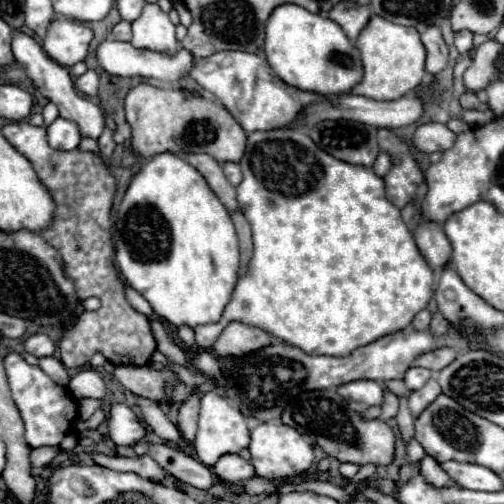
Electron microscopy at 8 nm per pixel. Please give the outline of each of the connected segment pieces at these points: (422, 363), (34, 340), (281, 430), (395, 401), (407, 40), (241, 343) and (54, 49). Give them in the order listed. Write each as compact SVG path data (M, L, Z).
M439 347L435 351L427 351L427 353L419 355L419 359L415 359L411 363L411 367L425 367L425 369L431 369L431 371L441 371L455 357L457 357L455 349L451 349L451 347Z
M31 335L27 341L25 341L25 351L35 355L35 357L47 357L47 355L53 355L55 351L55 345L53 341L47 337L47 335Z
M261 423L251 431L251 463L259 477L263 479L287 479L295 475L303 475L313 467L315 451L313 443L297 433L293 427L287 427L283 423Z
M385 389L381 409L383 409L383 413L381 413L381 419L383 419L383 421L395 417L395 415L397 415L397 409L399 409L399 397L393 395L389 389Z
M373 15L355 45L361 53L365 69L363 81L353 89L355 95L363 95L375 101L393 101L411 93L423 81L425 51L423 43L419 43L419 31L415 27L395 25L383 17Z
M231 321L223 333L217 339L217 355L227 357L227 355L249 355L251 351L259 351L263 347L271 345L271 337L267 331L249 327L239 321Z
M57 17L51 21L47 29L47 37L43 39L43 49L59 65L73 67L75 63L87 57L91 39L93 31L89 27Z

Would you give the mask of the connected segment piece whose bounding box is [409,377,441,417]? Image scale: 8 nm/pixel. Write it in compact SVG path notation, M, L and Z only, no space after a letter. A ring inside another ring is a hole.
M431 377L423 389L411 393L411 397L409 397L409 411L411 411L411 415L419 417L427 409L427 405L431 405L439 395L441 395L441 387L439 387L437 379Z

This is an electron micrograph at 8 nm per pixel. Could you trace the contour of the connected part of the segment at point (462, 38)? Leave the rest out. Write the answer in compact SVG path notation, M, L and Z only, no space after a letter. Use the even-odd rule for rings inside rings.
M457 31L455 33L455 47L461 55L469 53L473 49L473 33L471 31Z

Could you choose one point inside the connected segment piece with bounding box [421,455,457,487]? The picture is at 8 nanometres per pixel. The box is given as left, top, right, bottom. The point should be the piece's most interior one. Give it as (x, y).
(430, 468)

